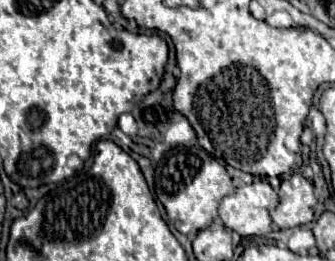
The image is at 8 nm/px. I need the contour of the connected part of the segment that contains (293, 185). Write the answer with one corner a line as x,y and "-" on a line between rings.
293,174
289,180
281,182
279,206
271,212
271,218
279,228
303,226
313,222
315,204
313,184
301,174

